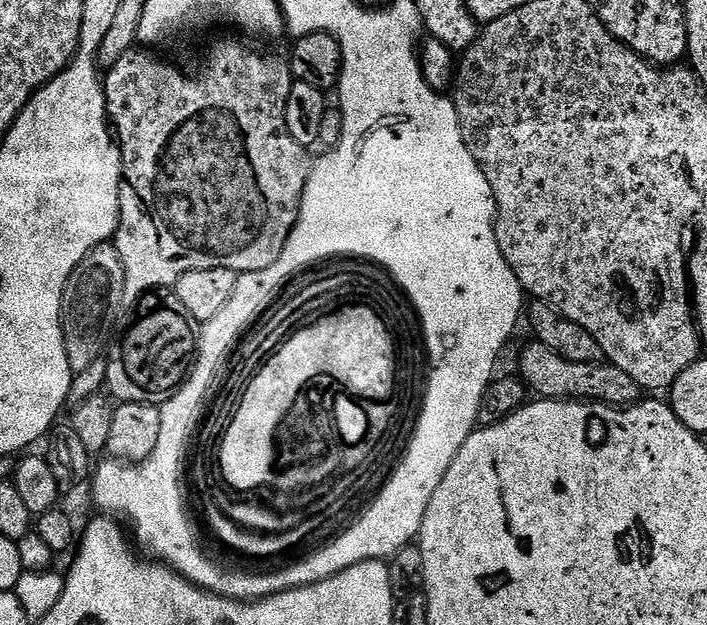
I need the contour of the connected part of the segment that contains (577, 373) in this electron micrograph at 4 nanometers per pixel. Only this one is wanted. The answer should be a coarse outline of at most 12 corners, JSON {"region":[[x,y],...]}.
{"region":[[531,342],[519,379],[545,400],[627,408],[642,390],[607,362]]}

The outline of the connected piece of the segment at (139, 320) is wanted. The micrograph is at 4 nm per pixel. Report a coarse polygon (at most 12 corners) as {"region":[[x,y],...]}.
{"region":[[146,293],[107,353],[121,404],[162,406],[190,375],[198,328]]}

